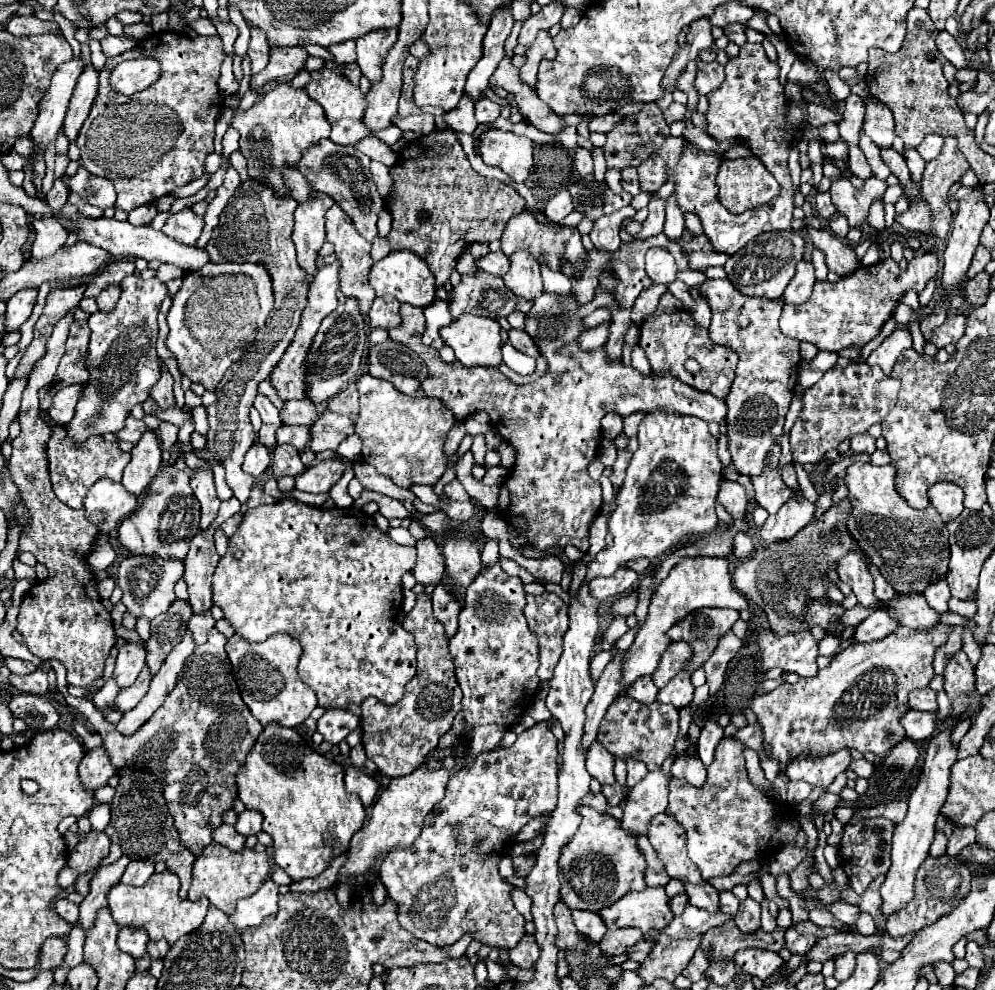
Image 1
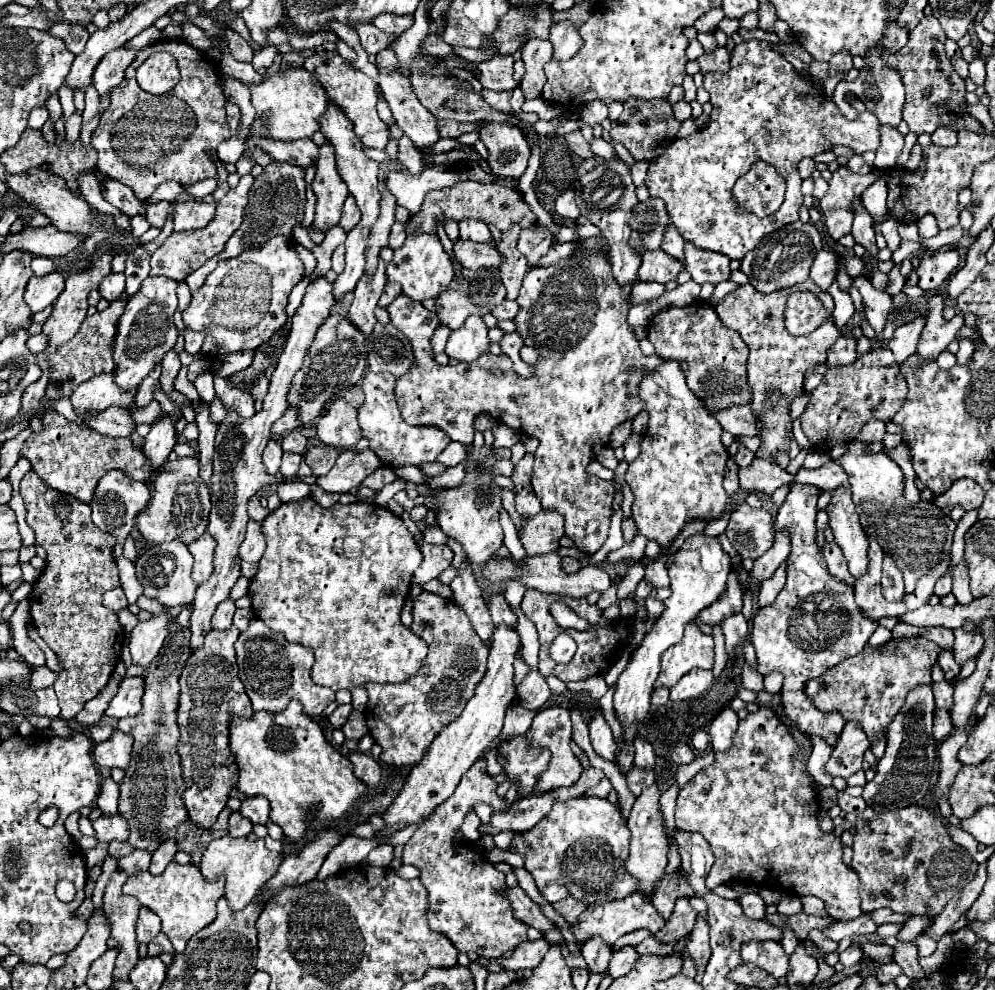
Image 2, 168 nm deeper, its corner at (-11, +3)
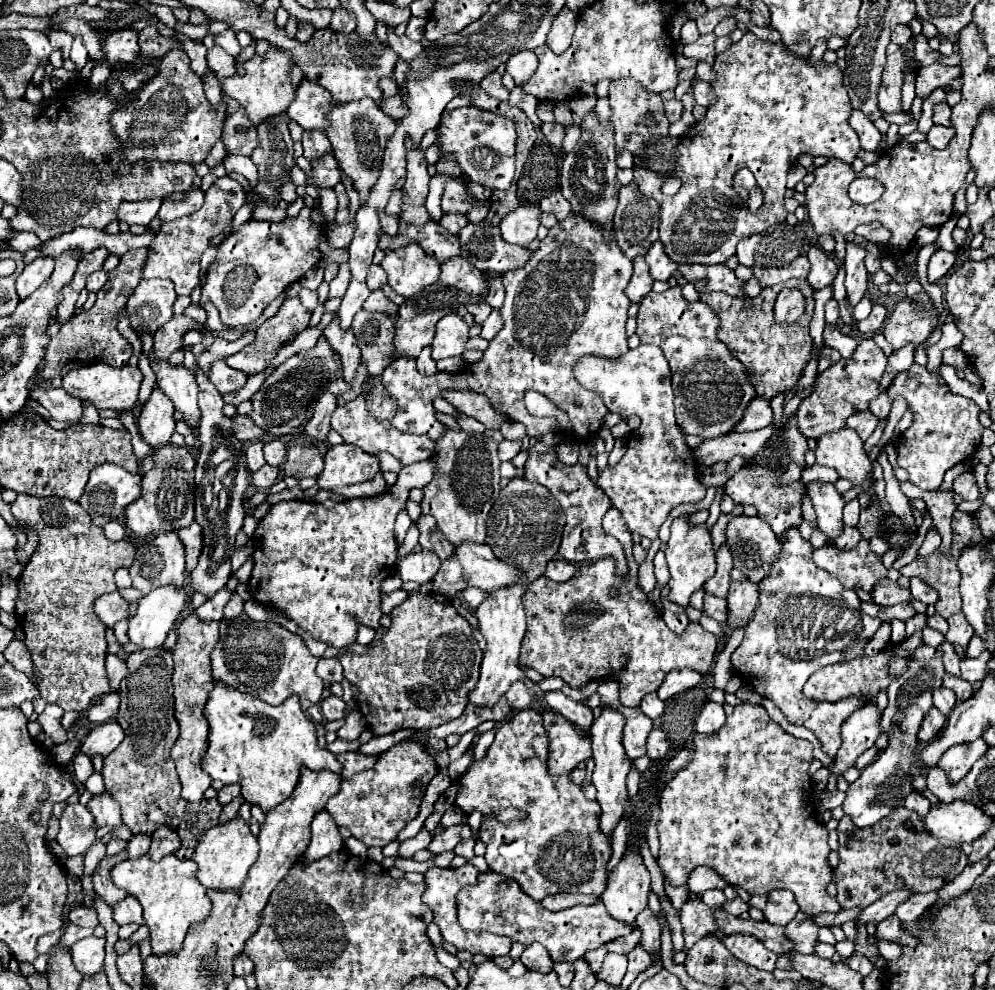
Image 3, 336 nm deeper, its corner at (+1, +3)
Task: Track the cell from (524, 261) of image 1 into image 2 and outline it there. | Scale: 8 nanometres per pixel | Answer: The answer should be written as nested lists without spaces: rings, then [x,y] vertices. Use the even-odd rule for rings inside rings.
[[[527,228],[527,230],[521,230],[519,234],[519,252],[527,258],[527,264],[529,268],[537,268],[539,266],[539,260],[541,256],[547,254],[547,250],[551,248],[551,232],[539,232],[535,228]]]

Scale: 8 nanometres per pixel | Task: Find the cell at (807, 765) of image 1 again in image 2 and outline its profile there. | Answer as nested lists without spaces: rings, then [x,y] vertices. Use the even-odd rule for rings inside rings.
[[[845,724],[841,736],[837,738],[837,744],[833,746],[831,758],[825,764],[825,772],[831,776],[849,778],[857,770],[861,770],[863,754],[869,748],[869,740],[859,724]]]

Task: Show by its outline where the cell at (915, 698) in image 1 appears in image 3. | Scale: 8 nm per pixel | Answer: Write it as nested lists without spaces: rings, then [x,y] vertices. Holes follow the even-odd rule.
[[[943,686],[937,688],[937,690],[933,690],[933,704],[947,716],[953,710],[953,706],[957,704],[955,692],[949,690],[949,688],[943,688]]]

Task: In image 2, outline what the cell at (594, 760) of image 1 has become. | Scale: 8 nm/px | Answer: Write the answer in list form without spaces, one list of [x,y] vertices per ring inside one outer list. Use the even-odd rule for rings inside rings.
[[[595,714],[593,720],[589,722],[589,734],[591,734],[593,750],[601,758],[605,758],[609,762],[615,762],[617,760],[617,744],[613,742],[611,728],[609,728],[609,724],[605,722],[605,718],[601,714]]]

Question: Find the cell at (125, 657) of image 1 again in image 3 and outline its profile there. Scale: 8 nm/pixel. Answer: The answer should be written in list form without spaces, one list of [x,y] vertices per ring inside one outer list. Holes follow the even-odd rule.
[[[161,586],[139,600],[137,614],[129,620],[129,640],[135,646],[157,648],[181,616],[189,596],[185,588]]]

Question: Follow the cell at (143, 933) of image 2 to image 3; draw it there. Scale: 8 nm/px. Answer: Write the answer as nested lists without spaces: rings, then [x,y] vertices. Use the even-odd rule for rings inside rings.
[[[125,896],[125,900],[113,904],[113,920],[123,926],[123,924],[143,924],[143,916],[141,916],[141,904],[137,904],[137,900],[133,896]]]

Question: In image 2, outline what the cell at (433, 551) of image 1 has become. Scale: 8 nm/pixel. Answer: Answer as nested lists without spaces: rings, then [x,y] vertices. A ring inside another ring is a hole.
[[[421,544],[421,552],[425,556],[421,568],[413,574],[413,582],[425,584],[433,578],[437,578],[445,568],[451,566],[453,552],[449,546],[437,546],[437,544]]]

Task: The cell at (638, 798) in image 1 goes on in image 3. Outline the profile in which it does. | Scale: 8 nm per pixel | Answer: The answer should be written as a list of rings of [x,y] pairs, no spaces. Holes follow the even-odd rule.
[[[629,846],[625,858],[609,874],[607,890],[601,900],[617,922],[635,924],[641,910],[647,908],[647,894],[651,890],[651,878],[643,864],[643,858]]]

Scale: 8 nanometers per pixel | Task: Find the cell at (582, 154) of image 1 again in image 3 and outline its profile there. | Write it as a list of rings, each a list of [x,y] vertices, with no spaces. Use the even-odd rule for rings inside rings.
[[[545,122],[545,124],[541,124],[541,130],[543,130],[545,138],[553,146],[561,148],[561,142],[563,142],[563,136],[565,136],[565,126],[563,124],[559,124],[559,122]]]

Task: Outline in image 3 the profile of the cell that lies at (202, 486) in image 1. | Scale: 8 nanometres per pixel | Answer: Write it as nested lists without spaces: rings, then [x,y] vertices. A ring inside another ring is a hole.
[[[149,352],[149,362],[155,372],[157,386],[173,400],[175,408],[183,412],[187,424],[199,424],[201,414],[197,408],[197,382],[195,376],[183,366],[173,366],[169,360],[157,360],[155,352]]]

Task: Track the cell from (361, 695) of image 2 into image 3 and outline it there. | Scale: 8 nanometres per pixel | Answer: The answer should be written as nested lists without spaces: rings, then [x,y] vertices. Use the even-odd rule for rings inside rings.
[[[321,658],[317,664],[317,674],[325,682],[341,682],[343,680],[343,668],[337,658]]]

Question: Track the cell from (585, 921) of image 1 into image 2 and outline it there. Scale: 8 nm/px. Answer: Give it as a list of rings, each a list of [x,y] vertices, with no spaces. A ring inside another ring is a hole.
[[[597,936],[593,940],[589,940],[589,942],[585,942],[583,948],[581,948],[581,952],[583,952],[583,958],[587,960],[591,972],[603,972],[603,970],[607,970],[611,954],[613,954],[611,946],[605,944],[603,940],[597,940]]]

